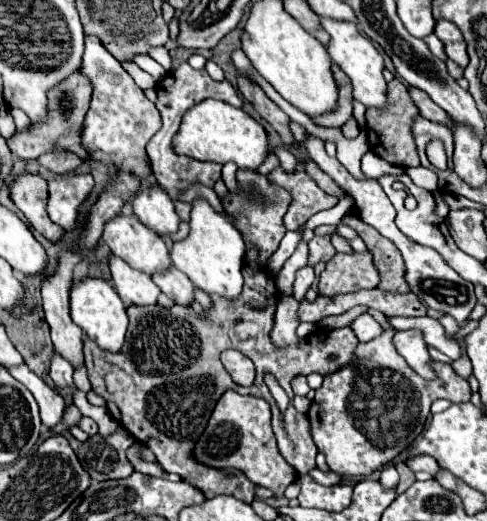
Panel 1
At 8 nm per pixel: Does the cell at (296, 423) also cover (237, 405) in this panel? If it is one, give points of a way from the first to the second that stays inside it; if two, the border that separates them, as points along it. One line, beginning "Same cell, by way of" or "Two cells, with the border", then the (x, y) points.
Two cells, with the border (212, 415), (220, 396), (223, 396), (227, 389), (236, 390), (236, 392), (243, 395), (254, 395), (264, 398), (271, 406), (271, 425), (278, 447)

